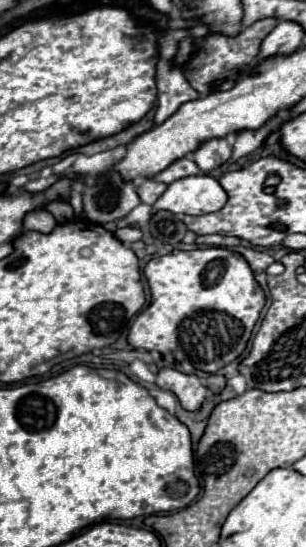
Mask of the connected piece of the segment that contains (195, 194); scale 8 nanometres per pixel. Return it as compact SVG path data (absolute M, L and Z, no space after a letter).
M192 175L168 185L164 195L154 203L156 209L168 209L172 213L204 215L220 211L228 201L226 191L212 175Z

